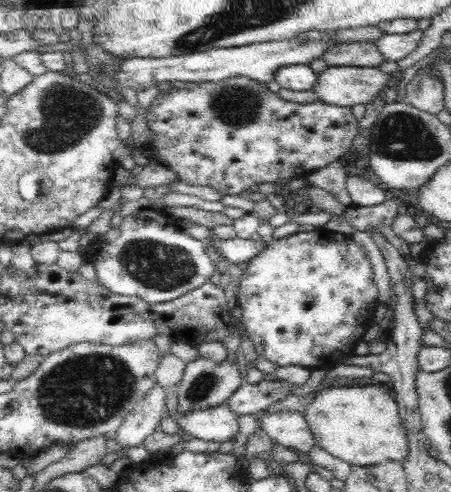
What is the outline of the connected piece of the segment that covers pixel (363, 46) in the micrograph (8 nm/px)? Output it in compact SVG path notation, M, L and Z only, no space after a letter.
M336 42L324 54L327 66L356 65L362 68L379 67L384 55L373 42Z

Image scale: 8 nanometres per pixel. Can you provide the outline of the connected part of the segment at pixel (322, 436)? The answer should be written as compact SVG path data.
M382 384L330 386L302 410L315 444L348 465L364 467L388 460L402 463L408 456L408 437L397 403Z

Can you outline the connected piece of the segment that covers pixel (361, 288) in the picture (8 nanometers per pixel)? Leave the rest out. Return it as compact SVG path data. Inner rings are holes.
M326 228L316 229L310 232L297 232L288 237L272 239L267 242L266 249L254 256L248 263L248 268L243 271L243 275L238 282L237 307L242 311L241 320L245 327L245 332L253 342L253 347L258 354L276 364L276 366L303 366L311 371L313 370L332 370L347 359L360 340L369 337L375 333L374 312L378 305L378 287L374 282L374 271L372 264L364 255L363 249L354 242L351 235L345 235L339 232L332 232Z

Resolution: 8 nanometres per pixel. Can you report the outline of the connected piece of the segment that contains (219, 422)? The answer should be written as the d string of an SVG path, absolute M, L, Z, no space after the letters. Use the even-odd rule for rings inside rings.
M219 405L204 410L192 410L188 414L176 415L176 421L186 434L206 442L226 442L238 434L239 416L227 406Z

